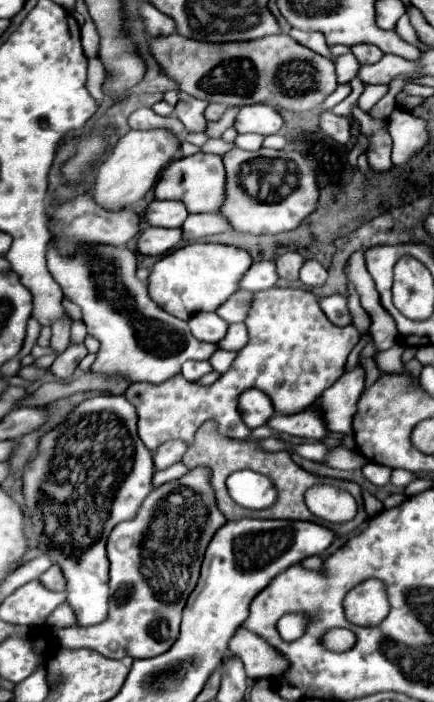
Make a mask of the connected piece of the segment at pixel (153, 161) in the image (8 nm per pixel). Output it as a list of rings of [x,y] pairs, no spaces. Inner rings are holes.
[[[133,130],[118,140],[108,158],[98,167],[99,174],[93,180],[91,194],[93,200],[107,208],[109,212],[123,210],[145,196],[145,192],[155,184],[159,172],[171,162],[179,152],[179,138],[167,130]]]

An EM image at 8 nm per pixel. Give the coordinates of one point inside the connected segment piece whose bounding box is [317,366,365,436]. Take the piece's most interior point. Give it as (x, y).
(339, 400)

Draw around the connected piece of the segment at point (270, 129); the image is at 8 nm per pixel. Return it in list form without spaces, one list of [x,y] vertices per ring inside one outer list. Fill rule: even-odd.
[[[267,104],[243,106],[233,124],[233,128],[237,132],[255,132],[261,136],[277,134],[281,130],[281,126],[283,126],[283,118],[279,116],[277,110],[269,108]]]

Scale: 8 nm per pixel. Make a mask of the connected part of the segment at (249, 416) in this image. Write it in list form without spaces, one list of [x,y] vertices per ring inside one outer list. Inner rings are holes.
[[[249,388],[247,392],[239,394],[239,412],[249,428],[257,428],[263,426],[265,420],[269,420],[269,416],[275,410],[269,396],[265,396],[265,392]]]

